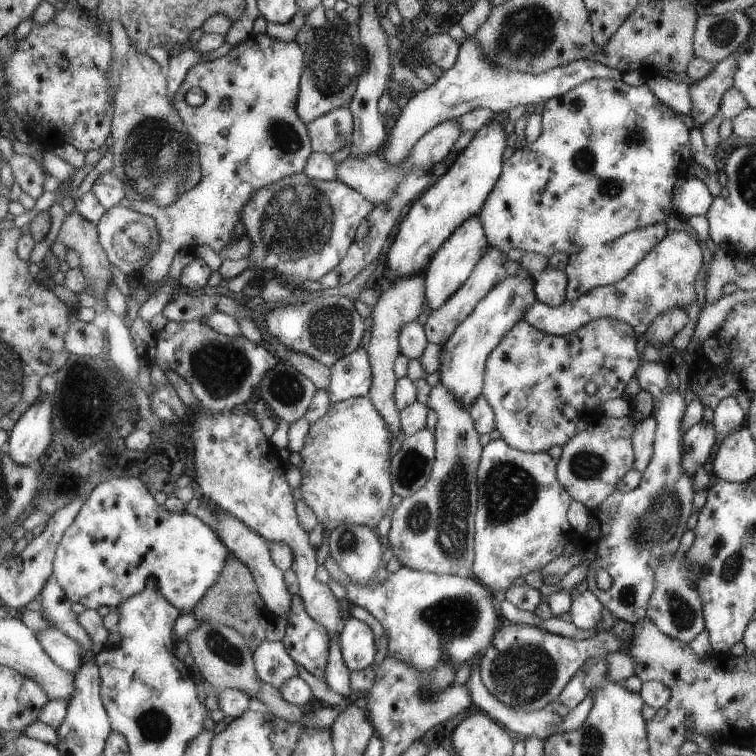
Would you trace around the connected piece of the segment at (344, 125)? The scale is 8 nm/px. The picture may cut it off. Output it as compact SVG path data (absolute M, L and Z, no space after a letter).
M339 107L318 116L307 124L308 135L311 137L311 149L316 153L327 153L330 155L335 150L352 143L352 112L347 107Z

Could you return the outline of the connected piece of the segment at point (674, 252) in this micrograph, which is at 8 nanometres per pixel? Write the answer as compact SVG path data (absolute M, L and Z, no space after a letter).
M668 231L664 238L623 279L618 280L615 284L592 288L591 291L585 292L584 295L578 296L575 300L565 300L556 307L550 307L536 301L524 312L522 319L527 321L534 329L546 335L571 335L592 320L607 317L626 322L631 328L635 329L637 335L641 335L648 330L651 322L659 315L664 314L665 311L679 307L686 312L687 304L693 302L693 298L695 298L693 278L695 278L697 270L701 268L701 258L703 256L701 256L701 250L699 250L695 240L691 240L687 234L683 234L683 231Z

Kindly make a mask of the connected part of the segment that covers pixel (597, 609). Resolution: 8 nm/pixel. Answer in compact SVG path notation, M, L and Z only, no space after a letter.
M589 589L584 590L571 599L569 614L575 628L595 630L600 620L602 604L593 596Z

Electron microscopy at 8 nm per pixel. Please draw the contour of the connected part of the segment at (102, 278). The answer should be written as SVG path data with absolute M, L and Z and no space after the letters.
M73 209L63 219L56 240L62 242L67 249L73 249L79 255L79 270L87 282L87 287L91 287L94 290L93 297L95 298L96 305L93 309L95 312L105 311L108 313L107 306L105 306L105 296L107 285L111 285L112 282L109 271L110 262L106 257L103 247L100 245L95 224L85 220L85 218Z

